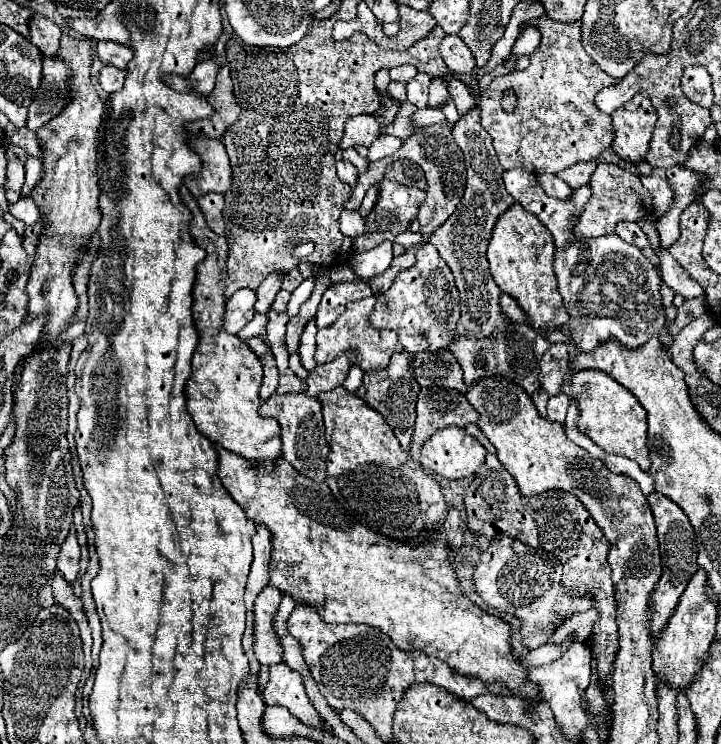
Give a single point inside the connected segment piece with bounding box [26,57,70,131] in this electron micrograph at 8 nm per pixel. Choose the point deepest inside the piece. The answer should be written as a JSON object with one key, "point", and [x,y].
{"point":[53,94]}

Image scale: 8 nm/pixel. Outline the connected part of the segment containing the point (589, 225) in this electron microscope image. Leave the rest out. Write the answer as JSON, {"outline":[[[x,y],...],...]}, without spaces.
{"outline":[[[600,163],[596,167],[596,171],[590,175],[588,185],[592,189],[592,197],[586,203],[578,225],[574,227],[574,235],[578,239],[592,239],[592,237],[598,237],[598,235],[614,233],[614,229],[620,221],[640,221],[640,219],[644,219],[646,215],[650,215],[654,211],[652,195],[640,183],[640,177],[632,175],[630,171],[626,171],[618,165]]]}

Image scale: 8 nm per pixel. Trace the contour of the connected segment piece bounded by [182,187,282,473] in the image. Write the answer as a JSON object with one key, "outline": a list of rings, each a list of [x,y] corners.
{"outline":[[[184,187],[182,189],[182,199],[188,205],[188,209],[192,211],[194,219],[192,219],[192,227],[190,233],[196,239],[196,243],[206,249],[206,259],[198,265],[198,275],[196,275],[196,283],[194,283],[194,319],[196,319],[196,327],[200,331],[200,343],[194,351],[192,357],[192,375],[188,379],[188,387],[186,387],[186,395],[188,395],[188,411],[196,423],[196,427],[210,437],[214,443],[222,445],[224,449],[244,457],[246,461],[250,461],[260,473],[272,473],[276,459],[282,457],[282,439],[280,439],[280,423],[274,417],[262,417],[258,413],[260,409],[260,385],[262,385],[262,363],[258,359],[258,355],[248,347],[248,343],[244,343],[238,335],[232,335],[224,329],[224,307],[226,307],[226,299],[224,299],[224,289],[226,289],[226,257],[228,257],[228,243],[224,237],[216,235],[214,231],[208,229],[204,215],[196,203],[196,199],[190,195],[190,191]]]}

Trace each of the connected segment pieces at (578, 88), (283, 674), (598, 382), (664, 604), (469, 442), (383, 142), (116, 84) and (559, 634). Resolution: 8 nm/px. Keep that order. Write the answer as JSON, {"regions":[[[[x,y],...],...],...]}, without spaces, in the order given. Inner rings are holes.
{"regions":[[[[542,15],[532,21],[526,21],[520,27],[520,35],[528,27],[536,27],[542,33],[542,41],[530,55],[530,65],[526,69],[512,71],[504,77],[496,77],[492,81],[492,85],[488,87],[488,91],[482,91],[482,101],[480,101],[482,121],[480,123],[490,133],[496,155],[504,169],[524,169],[528,173],[556,175],[558,171],[572,167],[580,161],[596,161],[602,155],[602,151],[606,151],[612,145],[612,141],[614,141],[612,119],[610,119],[610,115],[602,115],[594,107],[594,97],[600,89],[612,85],[614,79],[608,73],[604,73],[586,55],[586,51],[582,47],[582,21],[562,23],[548,15]],[[507,89],[512,89],[518,97],[518,105],[512,113],[507,113],[501,106],[503,93]]],[[[286,663],[270,665],[270,681],[262,693],[264,701],[268,705],[282,705],[292,715],[296,715],[302,723],[312,727],[322,727],[322,719],[318,717],[316,709],[312,707],[302,675],[298,671],[292,671]]],[[[592,369],[574,373],[570,377],[568,387],[570,387],[570,399],[578,407],[578,421],[576,421],[578,429],[604,451],[634,459],[642,471],[648,471],[650,457],[646,447],[646,429],[648,429],[646,411],[634,397],[634,393],[628,391],[626,387],[620,387],[620,383],[614,381],[608,373]]],[[[656,491],[648,495],[648,503],[654,513],[658,541],[660,541],[660,557],[662,557],[662,577],[660,577],[660,583],[652,597],[652,637],[656,639],[658,627],[662,627],[662,623],[666,621],[666,615],[670,615],[670,611],[676,607],[690,577],[698,569],[698,563],[696,563],[698,545],[696,545],[696,537],[694,537],[694,527],[690,525],[690,521],[686,519],[686,513],[678,507],[678,503],[674,503],[672,499],[668,499],[666,495],[660,495]]],[[[462,427],[438,429],[420,451],[420,465],[446,479],[472,475],[486,457],[486,449]]],[[[380,135],[380,137],[372,143],[370,153],[368,153],[368,159],[370,159],[370,161],[376,161],[376,159],[382,159],[382,157],[390,157],[390,155],[396,153],[400,147],[402,147],[402,139],[392,137],[392,135]]],[[[102,67],[100,69],[100,75],[98,75],[98,81],[100,81],[100,87],[108,93],[114,93],[114,91],[120,91],[122,85],[124,85],[124,77],[126,77],[126,71],[124,69],[118,69],[118,67]]],[[[592,608],[584,613],[573,615],[550,638],[549,643],[560,643],[566,637],[572,637],[572,643],[584,642],[591,633],[594,622],[598,619],[598,611]]]]}

